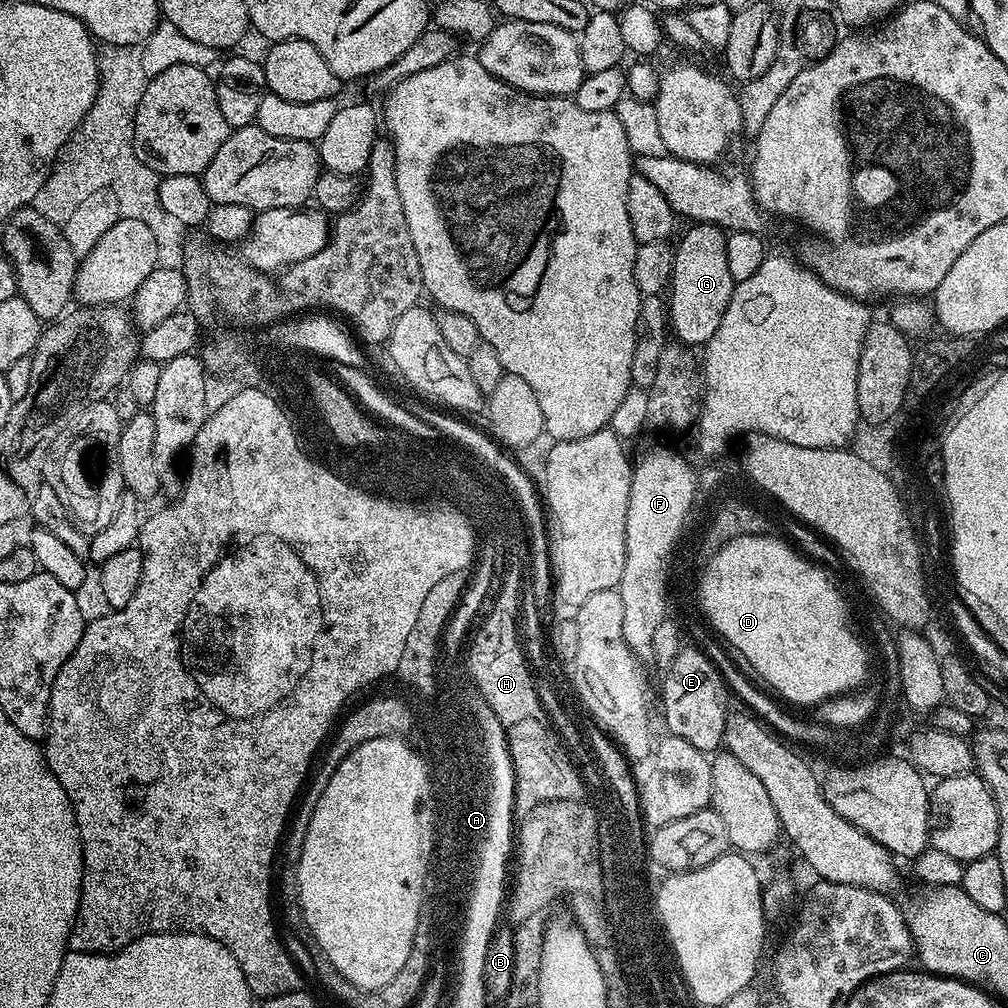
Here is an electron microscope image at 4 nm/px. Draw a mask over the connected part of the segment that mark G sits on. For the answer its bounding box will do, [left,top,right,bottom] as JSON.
[666,224,734,346]

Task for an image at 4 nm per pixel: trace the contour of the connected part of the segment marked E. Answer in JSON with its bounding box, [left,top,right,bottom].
[658,646,730,754]

